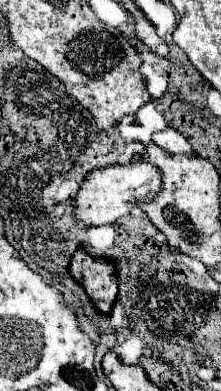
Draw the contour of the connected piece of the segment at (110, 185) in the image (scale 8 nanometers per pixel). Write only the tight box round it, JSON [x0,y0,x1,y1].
[73,162,161,226]

